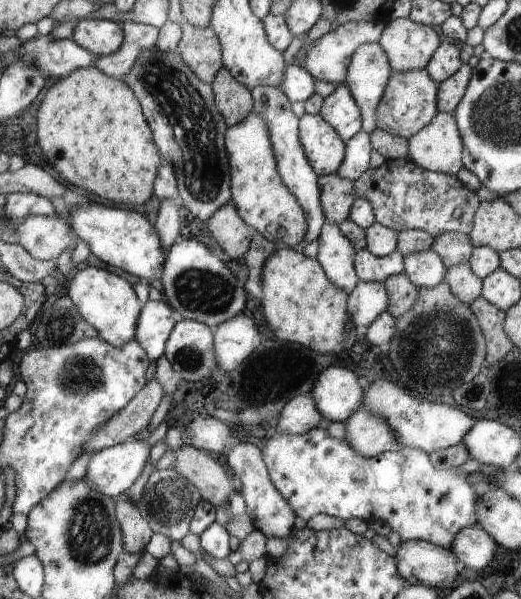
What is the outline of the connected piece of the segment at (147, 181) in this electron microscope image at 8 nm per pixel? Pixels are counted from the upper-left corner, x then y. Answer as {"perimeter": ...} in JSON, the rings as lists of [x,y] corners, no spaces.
{"perimeter":[[[92,66],[77,68],[49,88],[39,108],[36,114],[39,145],[63,180],[116,204],[140,206],[152,198],[152,184],[156,184],[154,180],[162,164],[160,149],[152,142],[153,131],[148,120],[144,120],[142,104],[138,104],[133,90],[119,77],[106,76]]]}

